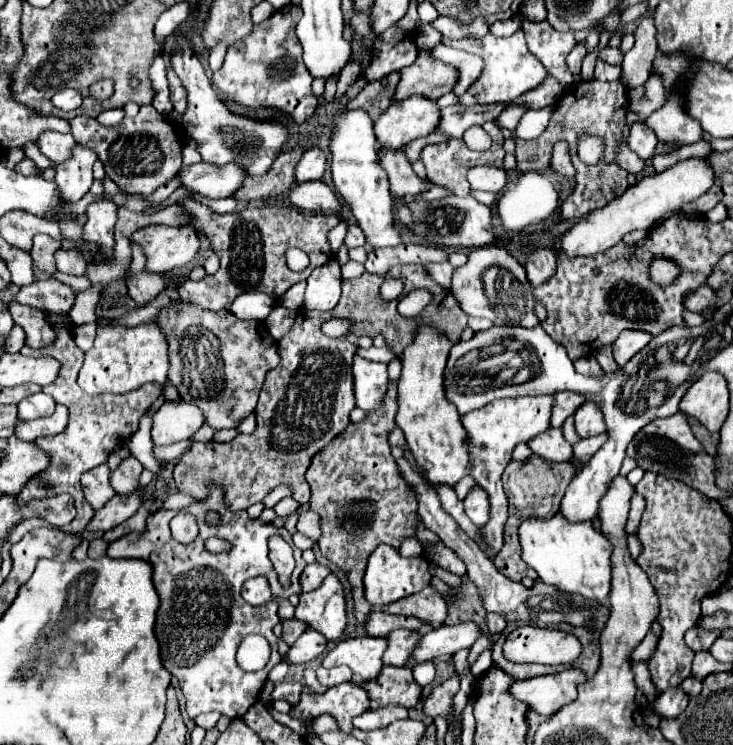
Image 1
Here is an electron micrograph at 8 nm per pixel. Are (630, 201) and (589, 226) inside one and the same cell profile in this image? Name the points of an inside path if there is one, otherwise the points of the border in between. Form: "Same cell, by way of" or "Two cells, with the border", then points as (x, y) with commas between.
Same cell, by way of (612, 222)

